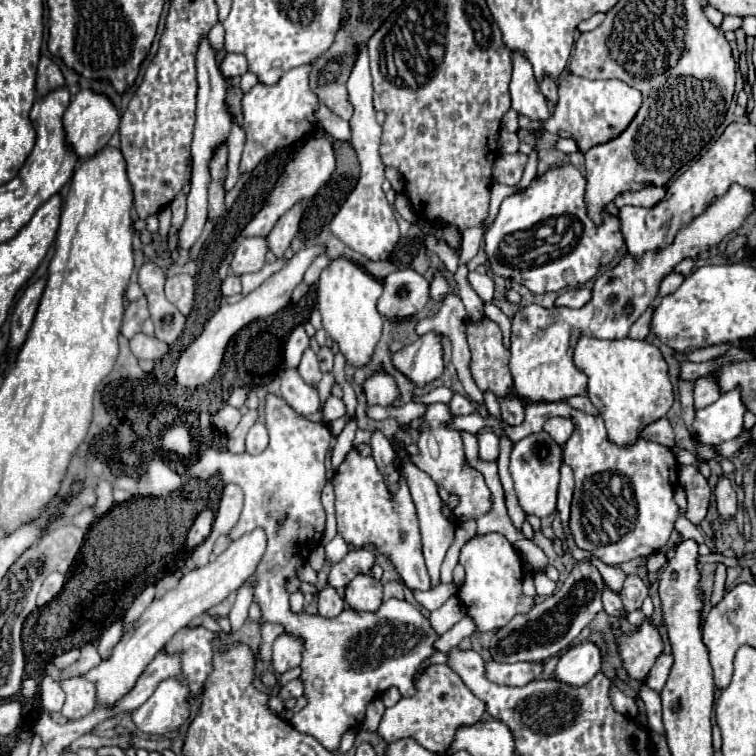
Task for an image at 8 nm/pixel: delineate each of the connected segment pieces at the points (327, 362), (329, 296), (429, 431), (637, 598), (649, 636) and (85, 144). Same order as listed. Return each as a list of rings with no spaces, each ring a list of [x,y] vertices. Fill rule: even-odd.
[[[320,347],[318,351],[318,361],[320,361],[320,369],[322,371],[330,371],[332,369],[332,363],[334,363],[334,353],[330,347]]]
[[[340,255],[330,261],[322,271],[318,281],[318,309],[322,315],[324,329],[332,337],[340,351],[346,355],[346,361],[354,367],[362,367],[370,361],[374,347],[382,333],[382,317],[376,311],[376,299],[382,293],[382,283],[368,275],[366,269],[356,265],[346,255]]]
[[[432,403],[426,405],[426,429],[420,431],[420,439],[418,439],[418,447],[420,453],[412,457],[412,461],[424,469],[434,481],[440,481],[440,487],[444,487],[448,493],[456,493],[460,495],[460,503],[454,509],[454,513],[458,515],[458,519],[476,519],[482,513],[486,513],[490,509],[490,489],[484,483],[484,477],[478,471],[472,469],[464,469],[462,459],[464,459],[464,449],[462,449],[462,439],[460,433],[454,429],[448,429],[448,423],[452,419],[448,405],[444,403]]]
[[[628,575],[622,587],[622,601],[626,611],[640,609],[646,597],[648,597],[648,587],[642,583],[642,579],[638,575]]]
[[[644,621],[640,625],[638,633],[634,633],[630,637],[622,637],[622,633],[616,631],[616,635],[620,635],[620,639],[618,639],[620,641],[620,655],[622,655],[628,675],[644,681],[650,667],[654,665],[656,657],[664,649],[658,629],[652,627],[650,621]]]
[[[80,91],[68,105],[64,117],[64,131],[66,131],[66,147],[70,151],[74,151],[80,159],[88,159],[92,155],[96,155],[114,135],[114,131],[120,125],[120,117],[116,107],[112,105],[112,101],[104,95],[98,95],[94,91]]]

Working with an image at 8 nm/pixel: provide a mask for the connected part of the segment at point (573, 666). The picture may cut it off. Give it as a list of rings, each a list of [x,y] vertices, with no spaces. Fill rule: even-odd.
[[[594,641],[572,645],[558,661],[554,677],[572,687],[586,685],[602,667],[602,649]]]

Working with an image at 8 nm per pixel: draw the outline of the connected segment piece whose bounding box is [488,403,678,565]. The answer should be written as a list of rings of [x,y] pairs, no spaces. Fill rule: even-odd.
[[[568,403],[528,405],[522,425],[512,427],[502,419],[488,417],[488,427],[498,435],[504,433],[510,441],[518,441],[520,437],[536,433],[536,413],[570,417],[576,427],[570,443],[564,445],[564,463],[572,467],[576,479],[570,513],[570,529],[576,545],[592,551],[606,565],[620,565],[636,557],[648,557],[656,551],[664,551],[678,517],[678,505],[674,503],[678,463],[670,447],[646,439],[638,439],[628,447],[614,445],[606,437],[602,417],[586,415]]]

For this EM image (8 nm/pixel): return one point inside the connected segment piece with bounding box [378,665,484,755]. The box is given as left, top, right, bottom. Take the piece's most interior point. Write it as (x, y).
(443, 703)

